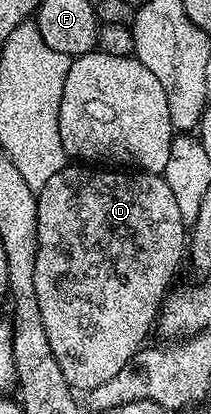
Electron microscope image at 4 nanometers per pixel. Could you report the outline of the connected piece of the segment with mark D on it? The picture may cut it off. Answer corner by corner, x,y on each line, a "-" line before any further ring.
67,164
59,172
55,172
51,180
47,180
47,184
37,196
37,215
39,252
35,256
35,300
39,300
43,328
47,328
47,340
51,344
51,352
55,352
55,361
59,363
59,369
63,371
63,380
67,380
67,384
72,386
74,391
88,392
98,388
99,384
111,380
111,376
115,376
122,368
130,365
138,350
146,345
145,337
158,321
161,304
170,293
174,285
173,277
181,266
181,257
183,259
186,257
187,224
183,216
179,216
175,195
172,194
171,188
167,188
164,176
144,172
118,172
113,168
90,168
85,164

